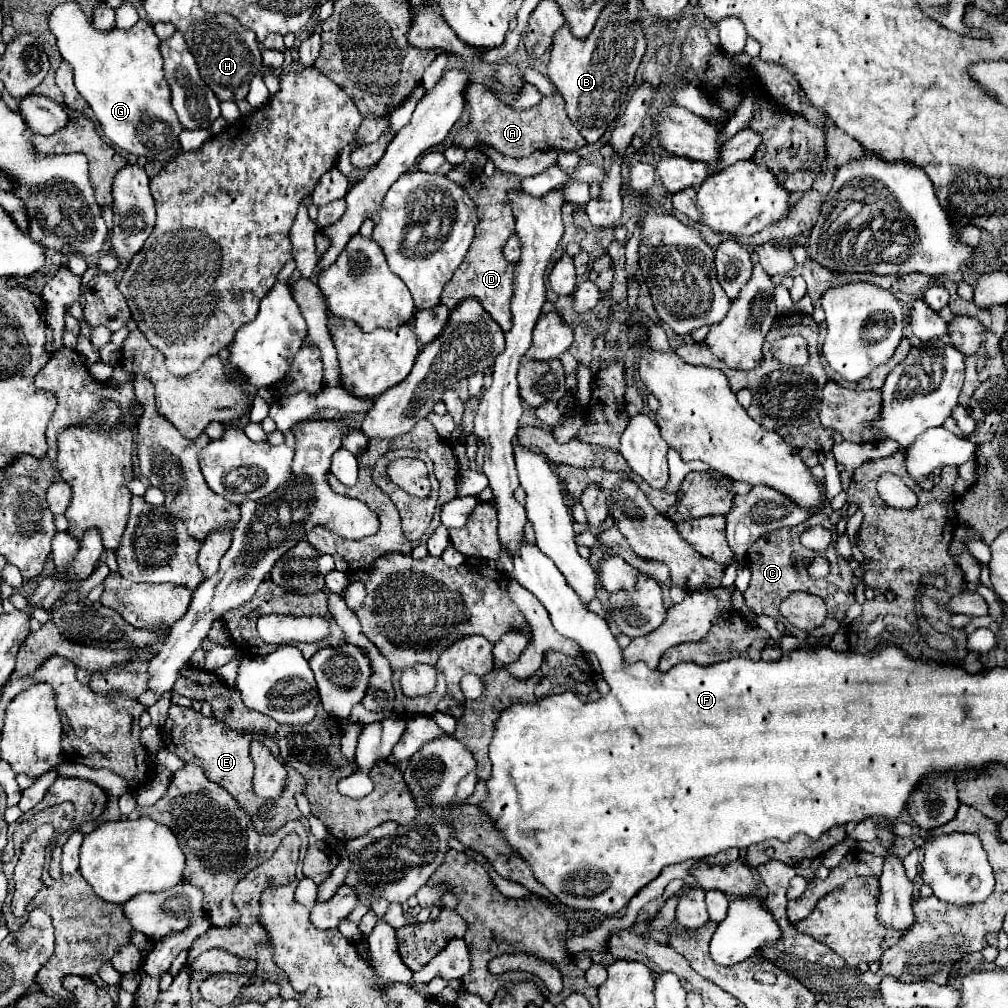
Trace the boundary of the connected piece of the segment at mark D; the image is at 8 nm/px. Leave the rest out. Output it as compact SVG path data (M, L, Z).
M496 169L492 177L486 177L482 171L470 173L470 181L464 187L464 191L474 201L480 223L476 225L474 241L462 265L456 269L454 277L442 291L442 305L446 305L448 309L456 309L464 299L476 297L482 303L482 307L488 311L488 315L500 325L502 331L508 331L512 325L510 299L512 299L514 265L506 263L506 259L502 257L502 245L506 243L506 239L514 235L514 215L512 215L512 203L508 199L508 193L512 189L520 189L520 177L514 173L502 173L500 169Z

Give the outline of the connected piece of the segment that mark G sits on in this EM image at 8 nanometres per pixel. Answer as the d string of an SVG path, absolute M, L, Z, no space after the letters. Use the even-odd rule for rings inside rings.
M76 3L58 5L50 13L50 31L58 39L58 49L62 57L74 67L74 83L78 93L88 101L92 111L96 113L104 135L122 151L132 155L148 157L148 161L168 163L180 153L180 133L182 125L172 109L170 87L164 79L162 57L160 57L160 39L156 39L152 25L148 21L138 21L132 29L112 29L112 31L96 31L94 25L86 19L82 9Z

